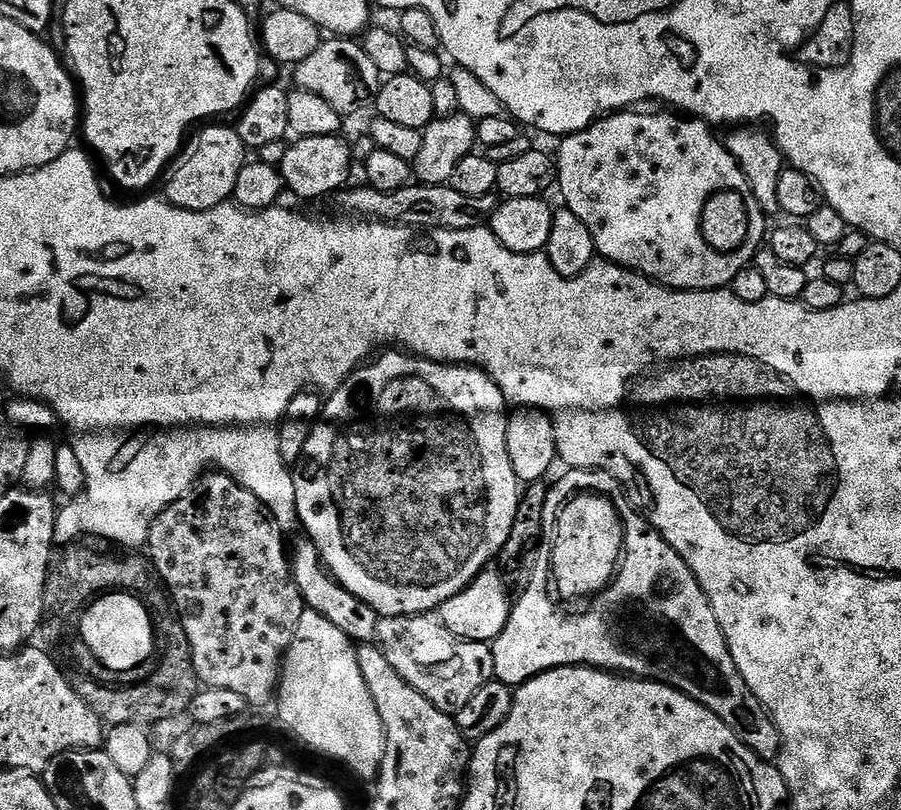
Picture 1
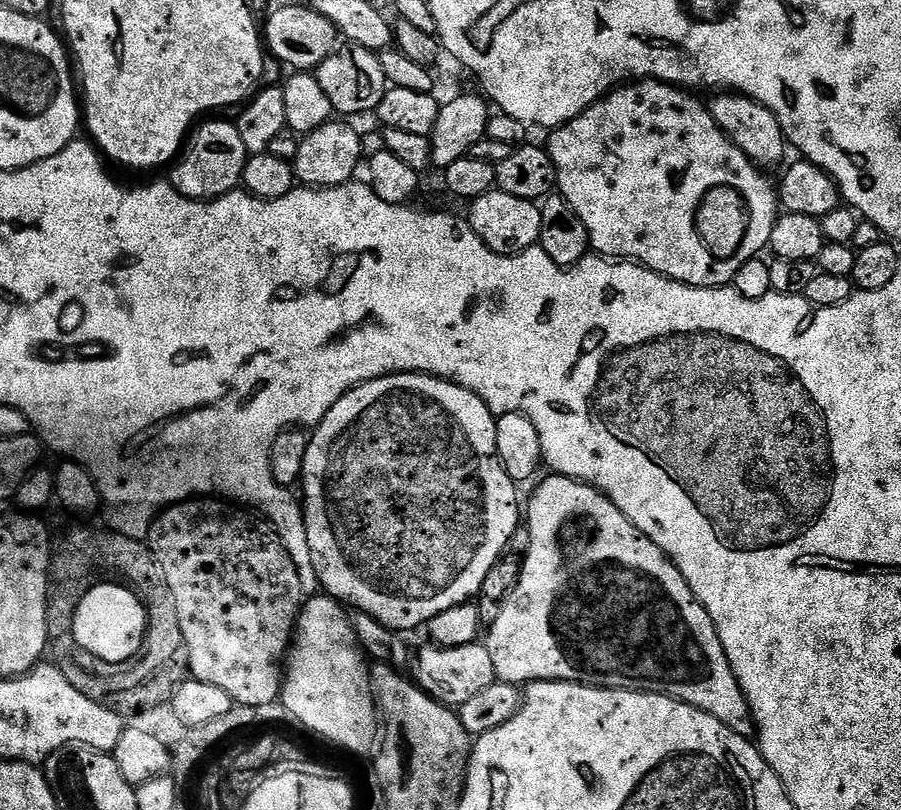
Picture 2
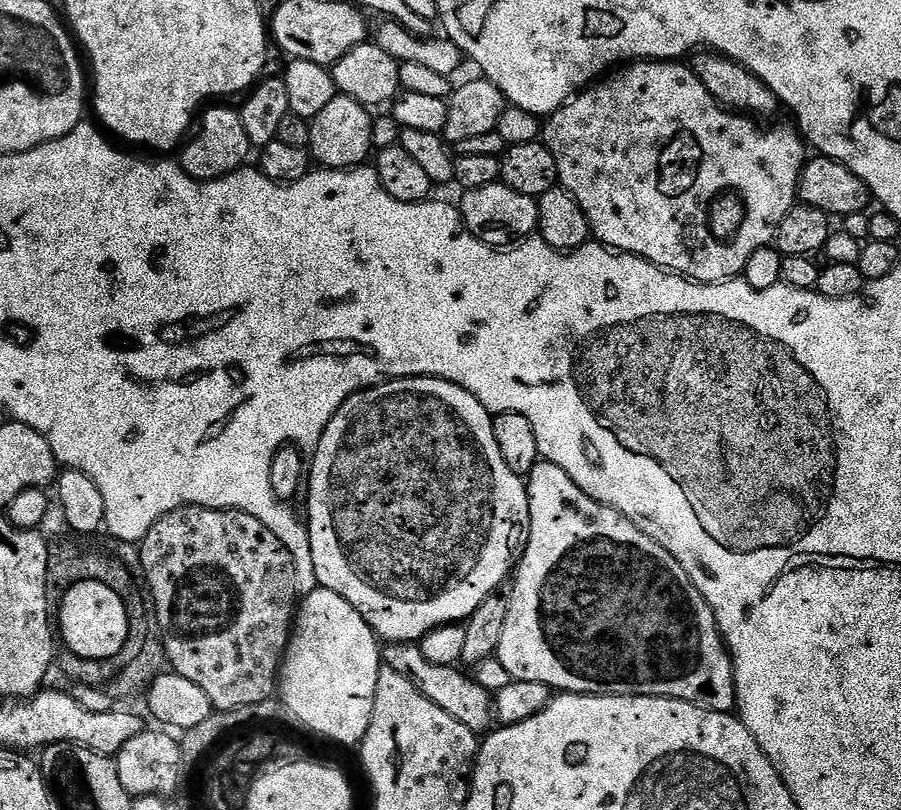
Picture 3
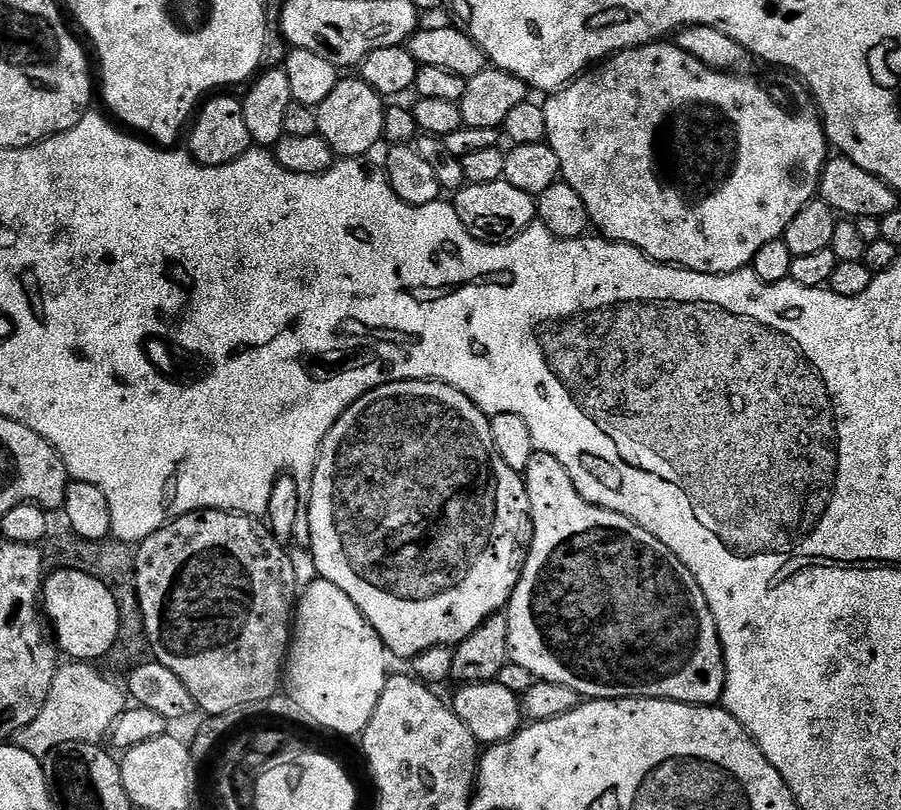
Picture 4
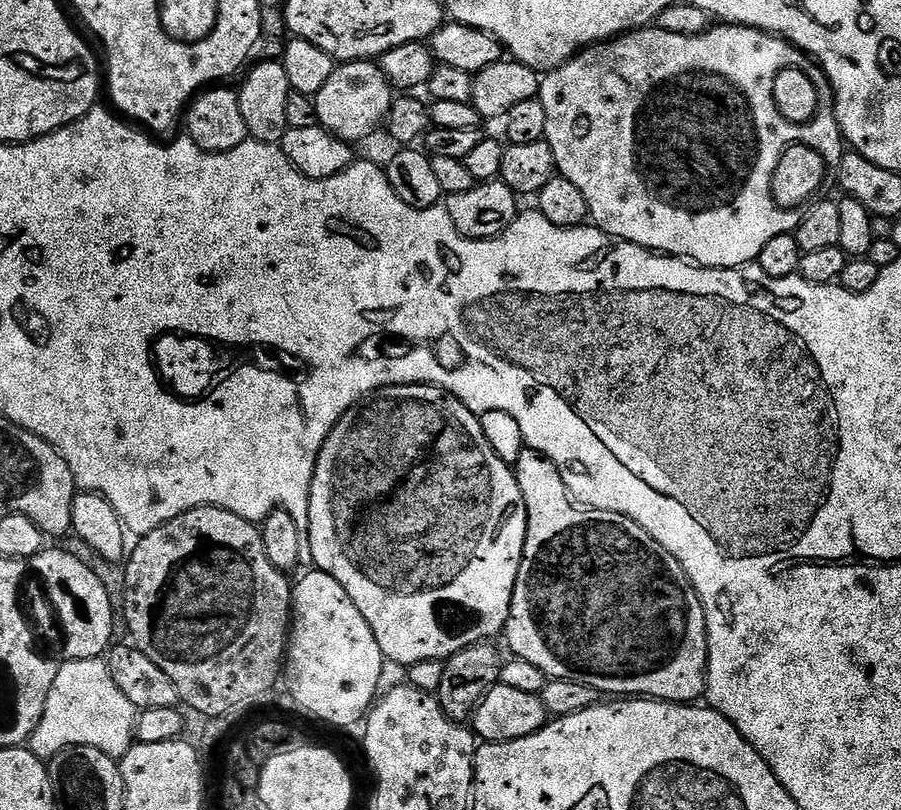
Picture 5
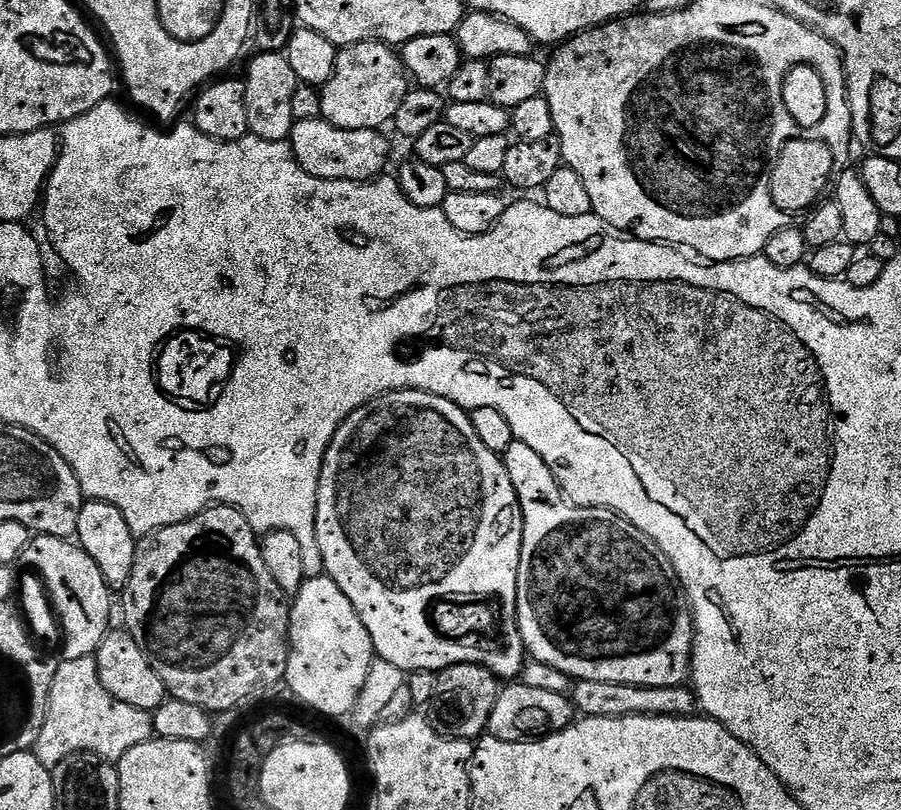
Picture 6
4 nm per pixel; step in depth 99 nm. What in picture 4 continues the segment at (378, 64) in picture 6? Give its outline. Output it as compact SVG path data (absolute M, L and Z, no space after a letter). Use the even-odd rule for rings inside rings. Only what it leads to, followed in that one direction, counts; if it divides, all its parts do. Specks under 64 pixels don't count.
M341 78L334 90L330 90L330 98L315 109L316 131L337 157L364 158L376 143L381 143L385 107L385 97L379 96L365 80Z

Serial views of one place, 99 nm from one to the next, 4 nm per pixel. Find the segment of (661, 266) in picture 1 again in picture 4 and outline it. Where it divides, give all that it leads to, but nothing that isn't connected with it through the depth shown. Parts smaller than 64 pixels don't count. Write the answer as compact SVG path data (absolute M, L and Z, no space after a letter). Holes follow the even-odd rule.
M657 42L643 44L637 48L627 48L609 56L595 70L589 70L583 76L576 77L571 84L553 92L543 101L546 114L547 144L552 147L554 154L558 154L560 174L563 183L578 190L578 198L586 206L591 227L603 239L617 240L620 244L629 244L642 250L652 260L660 264L670 264L678 268L689 268L692 272L725 276L727 272L736 272L739 268L751 265L754 254L766 246L766 242L774 242L783 237L786 226L806 206L806 202L817 199L820 186L820 175L824 163L830 158L828 136L824 133L824 124L815 111L787 112L774 97L756 80L751 80L748 74L737 74L735 71L720 71L704 65L696 57L692 57L686 50L682 50L675 42ZM716 196L736 196L736 240L742 242L728 242L730 240L730 210L722 214L718 208L706 208L706 202L714 202Z

